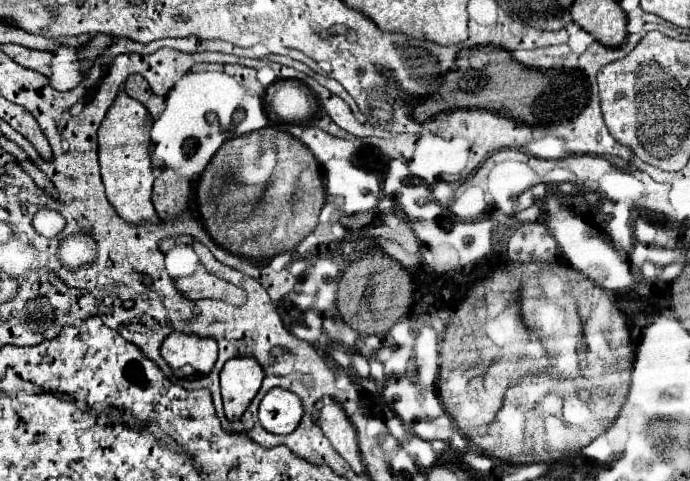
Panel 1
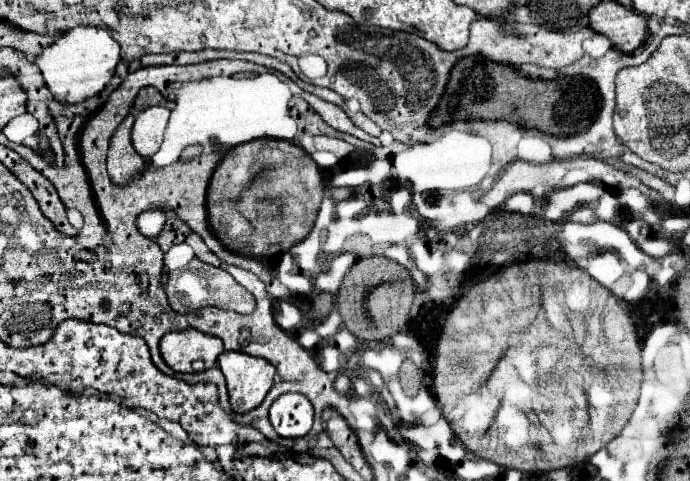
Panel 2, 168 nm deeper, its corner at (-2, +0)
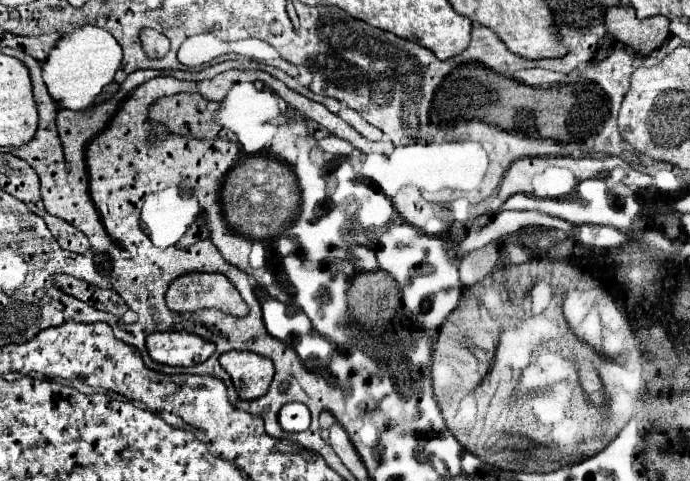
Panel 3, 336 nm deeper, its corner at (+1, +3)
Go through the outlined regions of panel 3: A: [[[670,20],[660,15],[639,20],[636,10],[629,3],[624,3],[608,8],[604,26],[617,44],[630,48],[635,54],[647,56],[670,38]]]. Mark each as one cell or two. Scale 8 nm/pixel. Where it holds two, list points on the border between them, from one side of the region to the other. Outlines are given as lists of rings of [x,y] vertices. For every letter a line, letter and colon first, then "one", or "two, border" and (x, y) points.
A: one

